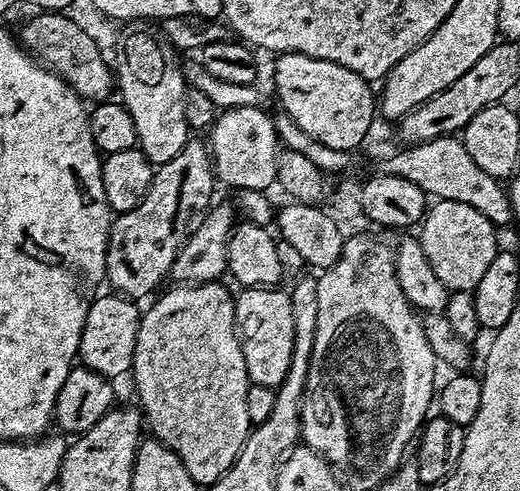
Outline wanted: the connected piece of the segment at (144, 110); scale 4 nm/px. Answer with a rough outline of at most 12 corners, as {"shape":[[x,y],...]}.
{"shape":[[129,36],[117,91],[153,165],[189,138],[176,52]]}

